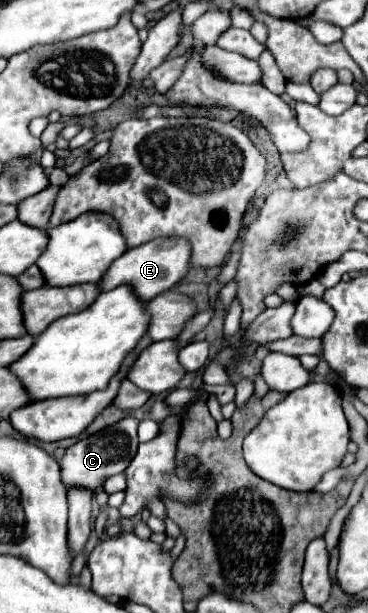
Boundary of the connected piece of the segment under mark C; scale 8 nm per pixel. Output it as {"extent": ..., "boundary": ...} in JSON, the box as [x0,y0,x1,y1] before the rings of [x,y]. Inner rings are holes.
{"extent":[61,416,139,490],"boundary":[[[127,416],[127,418],[107,426],[105,430],[69,446],[65,456],[61,458],[61,478],[63,478],[65,486],[83,486],[83,488],[95,490],[107,478],[123,472],[129,466],[131,458],[137,454],[137,446],[139,446],[137,424],[139,424],[137,418]]]}

